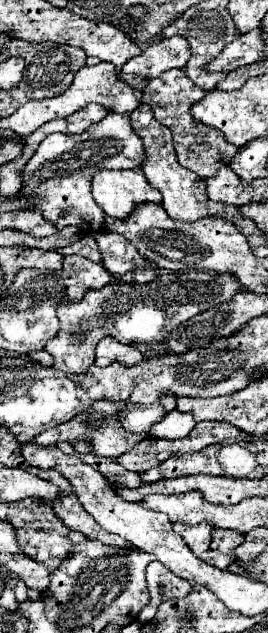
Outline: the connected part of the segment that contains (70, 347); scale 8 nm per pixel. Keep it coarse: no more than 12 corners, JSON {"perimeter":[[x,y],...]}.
{"perimeter":[[231,274],[113,278],[57,306],[53,368],[81,374],[95,346],[161,344],[241,290]]}

